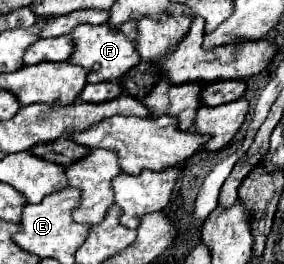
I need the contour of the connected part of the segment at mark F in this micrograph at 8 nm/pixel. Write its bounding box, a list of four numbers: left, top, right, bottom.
[70,21,140,83]

